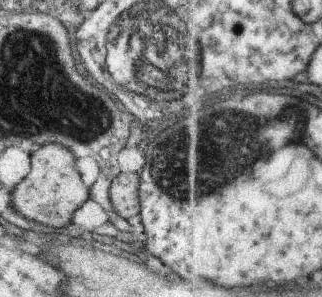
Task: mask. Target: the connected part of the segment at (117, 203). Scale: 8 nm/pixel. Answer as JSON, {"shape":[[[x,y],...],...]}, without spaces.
{"shape":[[[119,173],[110,186],[110,201],[114,211],[126,221],[139,214],[139,176]]]}

